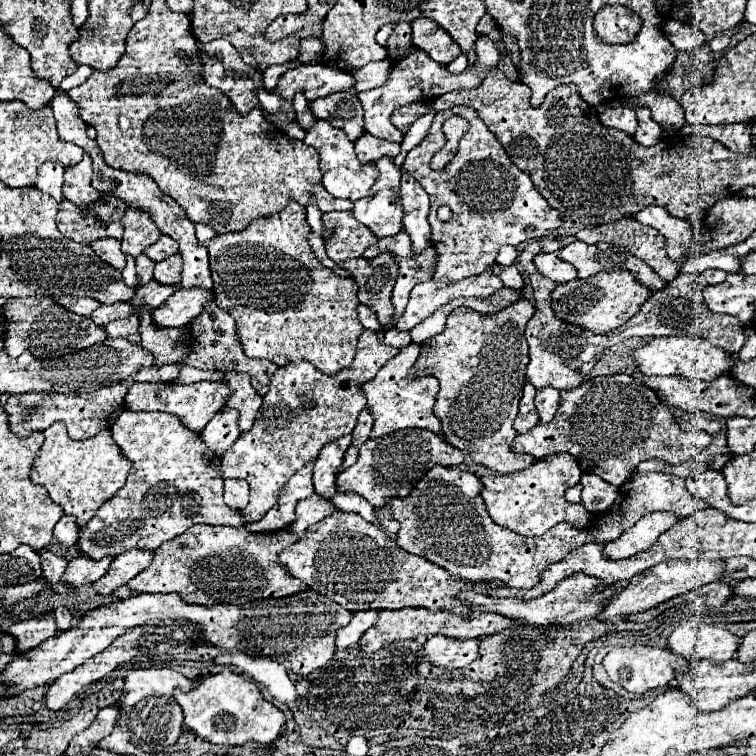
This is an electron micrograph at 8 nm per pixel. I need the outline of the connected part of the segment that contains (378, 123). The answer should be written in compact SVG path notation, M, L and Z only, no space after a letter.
M479 36L477 38L475 52L477 52L477 62L473 62L473 66L469 66L461 74L451 74L447 70L447 66L437 64L421 48L411 46L407 58L401 58L399 62L395 62L395 66L393 66L393 70L389 74L389 80L381 88L367 90L367 92L361 92L359 94L359 100L361 100L363 110L365 110L365 130L369 130L369 134L373 134L377 138L385 138L389 142L401 142L403 140L403 134L391 122L393 110L399 110L401 106L407 106L407 104L413 104L413 102L427 102L427 100L431 102L433 98L441 96L445 92L457 90L457 88L477 86L485 78L487 68L497 64L499 52L497 52L495 44L487 36Z

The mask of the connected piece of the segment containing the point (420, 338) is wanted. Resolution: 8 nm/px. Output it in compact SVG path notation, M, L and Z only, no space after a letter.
M439 308L435 314L431 314L429 318L425 318L421 324L417 324L409 334L411 334L411 342L415 344L421 344L429 338L433 338L435 334L439 334L443 328L445 328L445 320L447 320L447 314L455 310L455 308Z

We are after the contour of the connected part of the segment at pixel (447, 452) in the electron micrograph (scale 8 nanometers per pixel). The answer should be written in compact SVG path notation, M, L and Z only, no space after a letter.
M407 428L407 430L387 434L373 442L369 456L377 464L373 480L371 482L355 482L353 466L349 466L341 474L337 474L337 490L339 492L351 490L351 492L361 494L363 498L367 498L373 504L373 508L385 506L393 496L407 496L411 492L411 488L415 486L415 482L419 478L423 478L427 474L427 470L433 468L435 464L459 466L465 460L465 454L461 454L461 450L457 450L455 446L445 442L439 434L433 434L431 430L425 430L425 428Z

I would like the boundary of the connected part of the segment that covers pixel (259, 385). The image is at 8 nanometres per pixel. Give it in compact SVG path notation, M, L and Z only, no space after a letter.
M209 302L205 306L205 310L191 322L191 348L193 352L183 360L183 364L201 368L201 370L237 370L237 372L247 372L251 374L252 386L257 390L257 394L265 396L269 392L269 382L271 376L275 374L275 370L279 368L275 362L269 360L251 360L245 356L245 352L241 350L241 342L237 338L237 324L233 322L233 318L219 310L215 302Z

